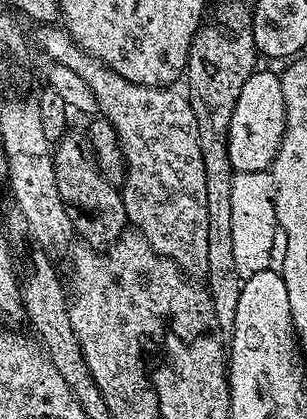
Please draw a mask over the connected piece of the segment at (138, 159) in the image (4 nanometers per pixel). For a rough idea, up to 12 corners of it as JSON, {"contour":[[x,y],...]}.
{"contour":[[43,28],[89,84],[127,171],[128,223],[191,278],[208,270],[205,160],[182,89],[117,76]]}

